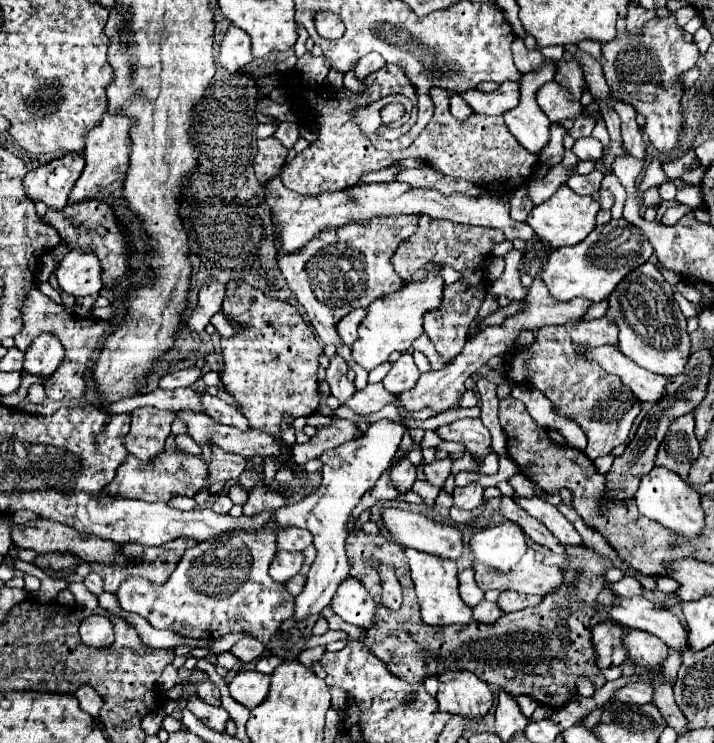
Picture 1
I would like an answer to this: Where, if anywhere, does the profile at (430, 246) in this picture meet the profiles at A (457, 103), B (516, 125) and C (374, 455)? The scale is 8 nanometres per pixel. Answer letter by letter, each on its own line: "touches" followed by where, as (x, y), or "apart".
A: apart
B: apart
C: apart

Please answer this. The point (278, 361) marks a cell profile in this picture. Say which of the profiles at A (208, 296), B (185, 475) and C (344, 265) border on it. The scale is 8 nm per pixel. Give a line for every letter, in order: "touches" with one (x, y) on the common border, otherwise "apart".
A: touches (223, 298)
B: apart
C: touches (315, 334)

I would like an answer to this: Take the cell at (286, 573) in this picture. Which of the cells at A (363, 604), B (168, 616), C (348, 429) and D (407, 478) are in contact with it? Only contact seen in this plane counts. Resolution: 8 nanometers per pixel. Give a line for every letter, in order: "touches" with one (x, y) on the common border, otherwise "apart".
A: apart
B: touches (269, 568)
C: apart
D: apart

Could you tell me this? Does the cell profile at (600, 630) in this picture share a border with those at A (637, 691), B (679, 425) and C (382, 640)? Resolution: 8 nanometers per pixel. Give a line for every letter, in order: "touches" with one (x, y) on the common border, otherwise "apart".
A: apart
B: apart
C: touches (593, 648)

